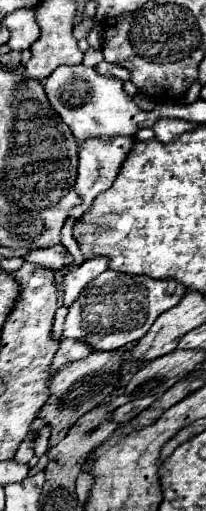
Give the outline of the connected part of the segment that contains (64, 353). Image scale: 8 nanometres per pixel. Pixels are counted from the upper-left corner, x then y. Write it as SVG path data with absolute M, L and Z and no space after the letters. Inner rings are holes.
M62 338L60 340L60 348L58 348L58 352L54 356L54 362L52 362L50 374L54 374L66 362L74 362L74 360L86 358L90 352L92 352L92 348L88 344L82 344L78 340L70 340L70 338Z

